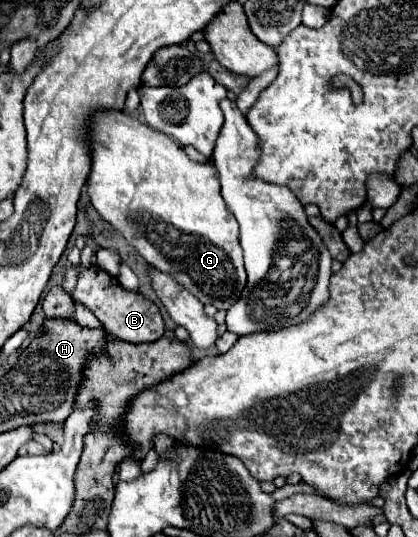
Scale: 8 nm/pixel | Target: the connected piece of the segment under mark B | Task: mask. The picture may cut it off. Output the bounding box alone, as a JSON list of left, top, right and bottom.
[73,267,165,343]

